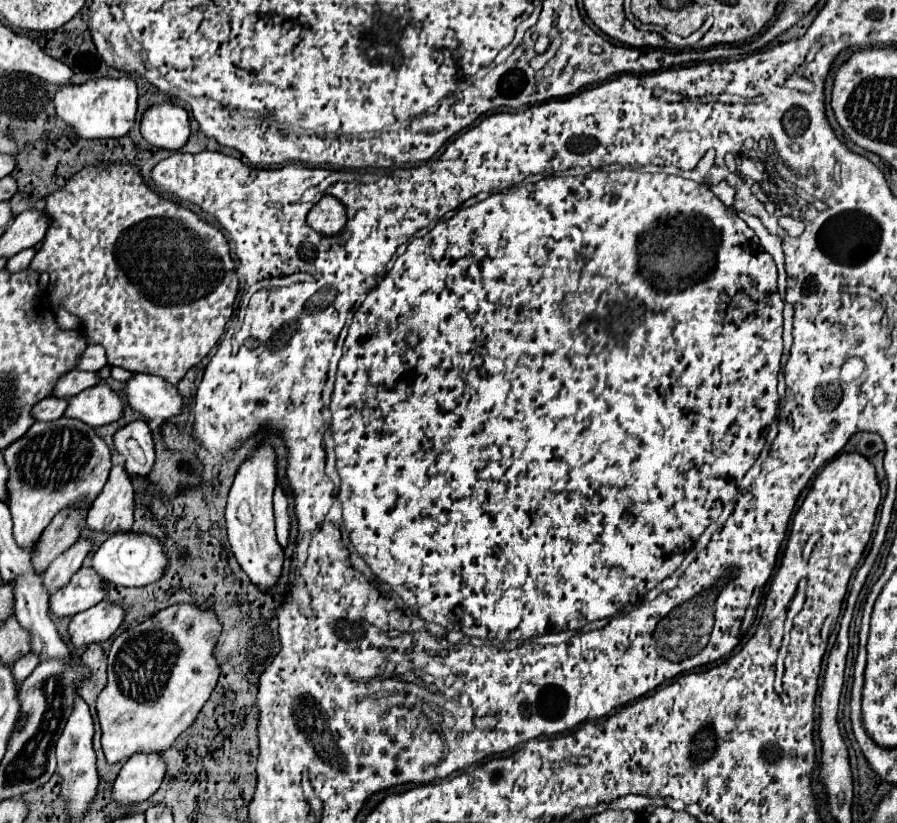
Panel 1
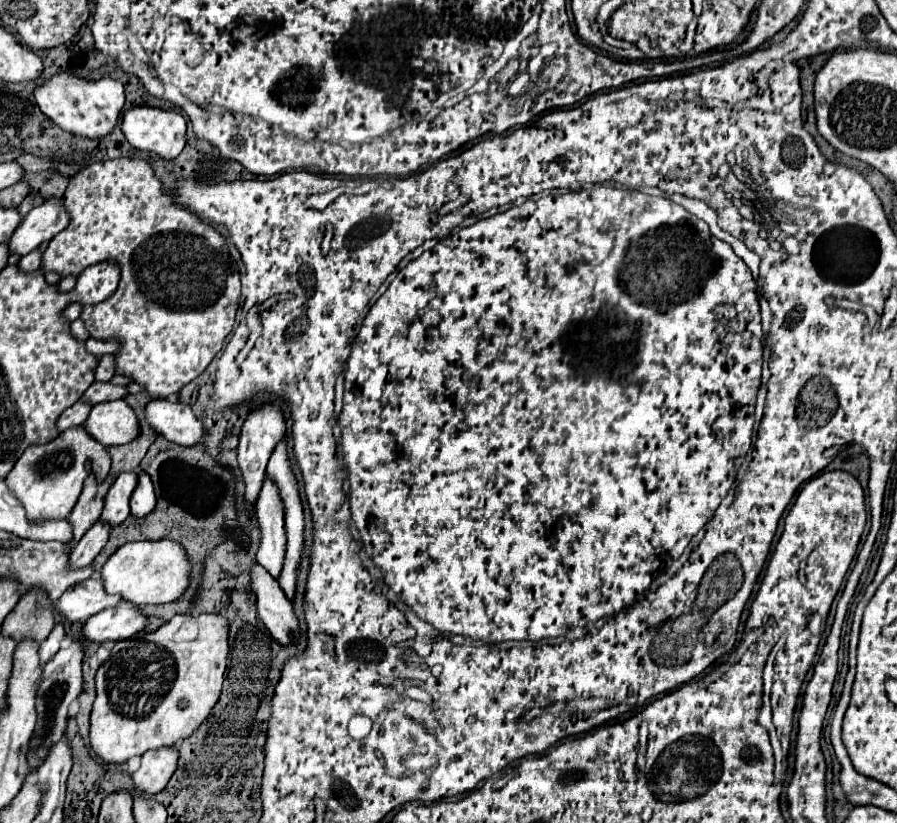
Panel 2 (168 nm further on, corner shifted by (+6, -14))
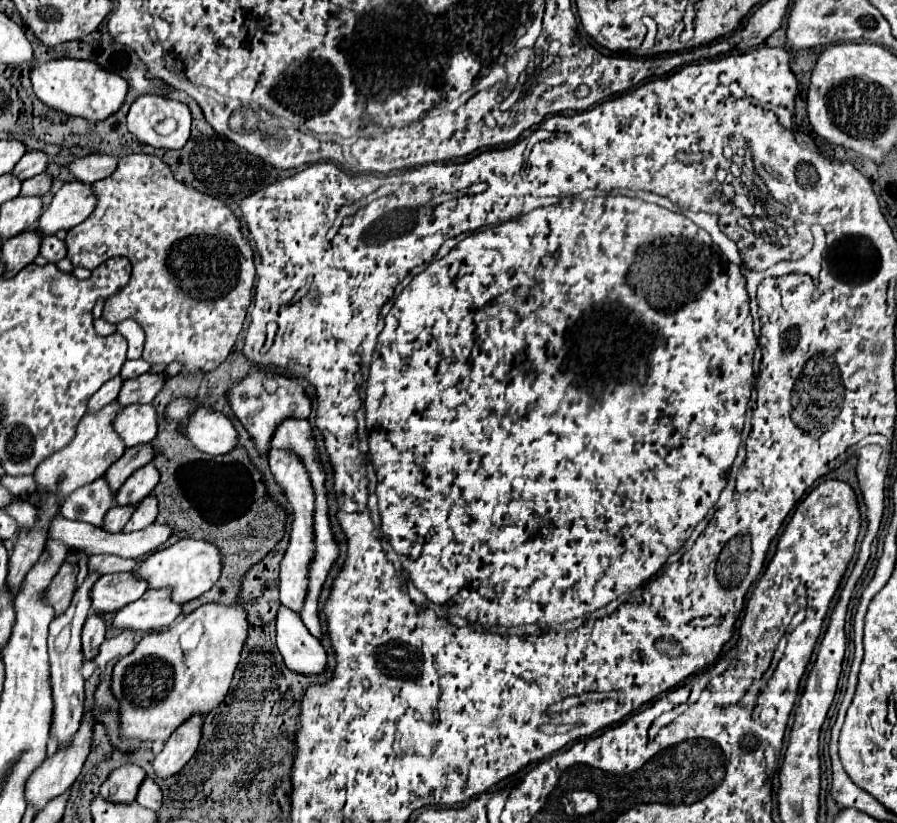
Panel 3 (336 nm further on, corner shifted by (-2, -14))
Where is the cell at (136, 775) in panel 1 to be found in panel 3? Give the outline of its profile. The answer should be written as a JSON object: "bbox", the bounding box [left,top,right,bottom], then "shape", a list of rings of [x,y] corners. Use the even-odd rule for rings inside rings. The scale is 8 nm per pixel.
{"bbox":[154,714,204,778],"shape":[[[194,714],[182,726],[178,726],[178,730],[174,730],[174,734],[166,740],[162,752],[154,760],[154,770],[160,778],[178,774],[196,754],[198,744],[202,740],[202,724],[204,716]]]}

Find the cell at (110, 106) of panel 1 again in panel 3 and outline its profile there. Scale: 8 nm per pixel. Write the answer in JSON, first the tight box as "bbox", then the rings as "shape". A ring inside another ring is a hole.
{"bbox":[30,58,128,122],"shape":[[[58,58],[36,64],[30,68],[30,80],[34,86],[34,94],[50,108],[62,110],[68,116],[80,116],[94,122],[112,116],[122,106],[128,92],[126,80],[122,80],[118,74],[104,70],[96,62],[74,58]]]}

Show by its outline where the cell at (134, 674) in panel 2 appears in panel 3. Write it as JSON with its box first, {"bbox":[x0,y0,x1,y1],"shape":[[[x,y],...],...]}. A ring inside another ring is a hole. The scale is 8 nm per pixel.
{"bbox":[112,604,248,742],"shape":[[[204,604],[182,622],[146,634],[132,654],[116,662],[112,672],[112,694],[120,700],[122,736],[166,742],[190,714],[208,714],[216,708],[228,694],[246,638],[248,614],[240,604]]]}

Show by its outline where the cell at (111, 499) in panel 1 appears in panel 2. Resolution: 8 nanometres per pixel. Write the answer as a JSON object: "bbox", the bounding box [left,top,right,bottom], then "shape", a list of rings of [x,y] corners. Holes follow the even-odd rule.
{"bbox":[100,472,138,528],"shape":[[[122,472],[120,476],[116,476],[114,484],[106,492],[104,510],[102,510],[100,522],[104,522],[110,528],[114,528],[114,526],[120,526],[130,516],[128,498],[134,492],[136,482],[138,482],[136,472]]]}

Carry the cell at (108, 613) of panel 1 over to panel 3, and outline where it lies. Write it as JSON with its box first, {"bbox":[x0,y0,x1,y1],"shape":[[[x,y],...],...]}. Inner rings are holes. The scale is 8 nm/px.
{"bbox":[112,588,182,630],"shape":[[[148,588],[140,600],[118,610],[112,624],[130,630],[162,630],[170,626],[182,614],[182,604],[172,602],[170,594],[170,588]]]}

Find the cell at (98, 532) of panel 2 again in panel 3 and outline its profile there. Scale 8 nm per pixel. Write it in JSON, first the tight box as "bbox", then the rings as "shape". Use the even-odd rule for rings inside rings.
{"bbox":[104,504,138,532],"shape":[[[128,504],[128,506],[114,506],[106,518],[104,518],[104,530],[106,532],[120,532],[124,528],[124,524],[130,520],[130,516],[134,514],[138,504]]]}

